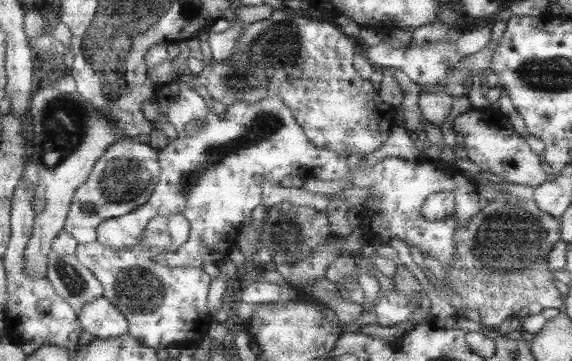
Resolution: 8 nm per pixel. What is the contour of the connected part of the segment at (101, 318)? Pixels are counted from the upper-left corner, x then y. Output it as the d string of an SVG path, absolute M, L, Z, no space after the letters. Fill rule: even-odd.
M106 296L87 303L81 313L83 329L96 338L116 339L131 330L131 320Z

